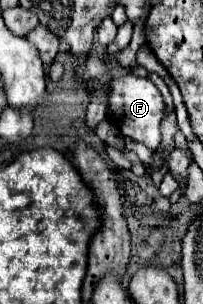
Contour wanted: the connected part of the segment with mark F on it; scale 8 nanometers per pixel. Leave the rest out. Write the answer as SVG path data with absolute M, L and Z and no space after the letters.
M116 73L110 81L110 121L118 125L122 135L128 135L140 143L144 143L148 149L156 151L162 143L160 123L164 119L164 99L156 85L148 77L136 77L128 73Z

